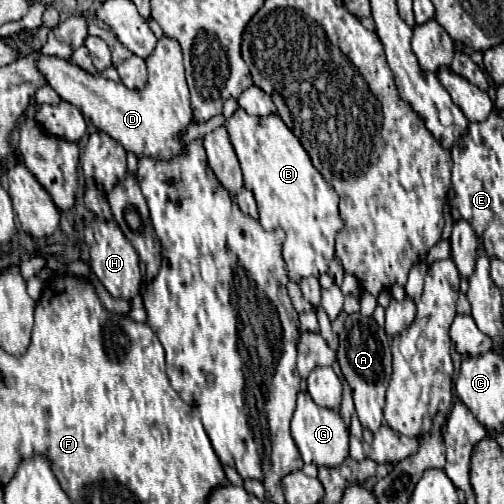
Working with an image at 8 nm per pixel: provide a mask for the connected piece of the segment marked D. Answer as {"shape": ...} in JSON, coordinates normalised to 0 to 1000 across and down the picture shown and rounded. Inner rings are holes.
{"shape":[[[341,73],[313,77],[306,101],[290,113],[294,129],[294,169],[278,181],[262,181],[234,169],[202,149],[179,149],[151,133],[143,121],[115,113],[79,113],[75,137],[91,149],[99,173],[135,204],[155,212],[171,236],[206,264],[222,268],[250,300],[278,308],[310,308],[317,315],[337,315],[353,308],[365,288],[357,284],[357,264],[381,244],[377,185],[365,153],[361,97]]]}

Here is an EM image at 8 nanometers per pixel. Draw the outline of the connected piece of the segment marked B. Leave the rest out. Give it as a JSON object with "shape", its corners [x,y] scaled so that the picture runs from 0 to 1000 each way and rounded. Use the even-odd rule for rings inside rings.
{"shape":[[[468,216],[444,252],[480,331],[484,371],[508,391],[520,450],[528,458],[556,450],[567,462],[560,506],[571,538],[579,538],[579,558],[595,562],[611,546],[635,550],[647,542],[663,514],[667,458],[679,450],[667,379],[643,363],[643,351],[619,331],[595,280],[552,228],[500,232],[484,216]]]}

